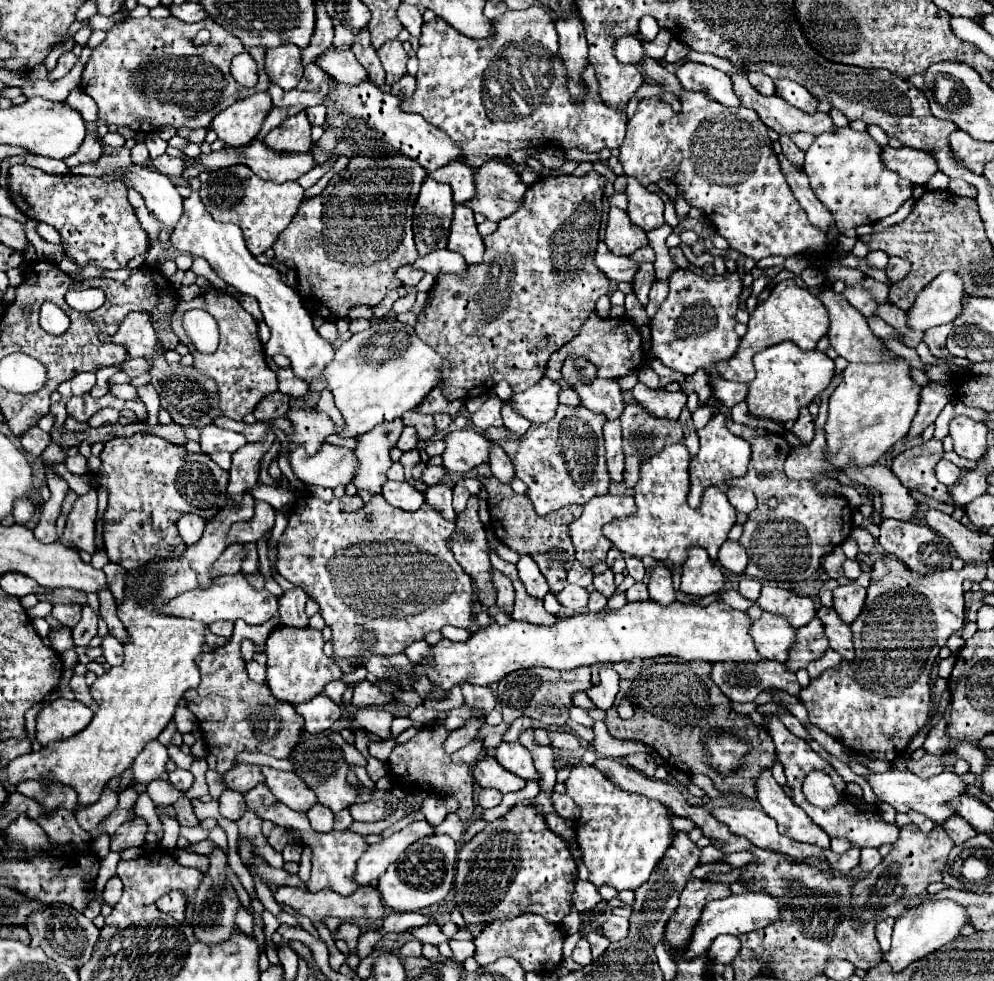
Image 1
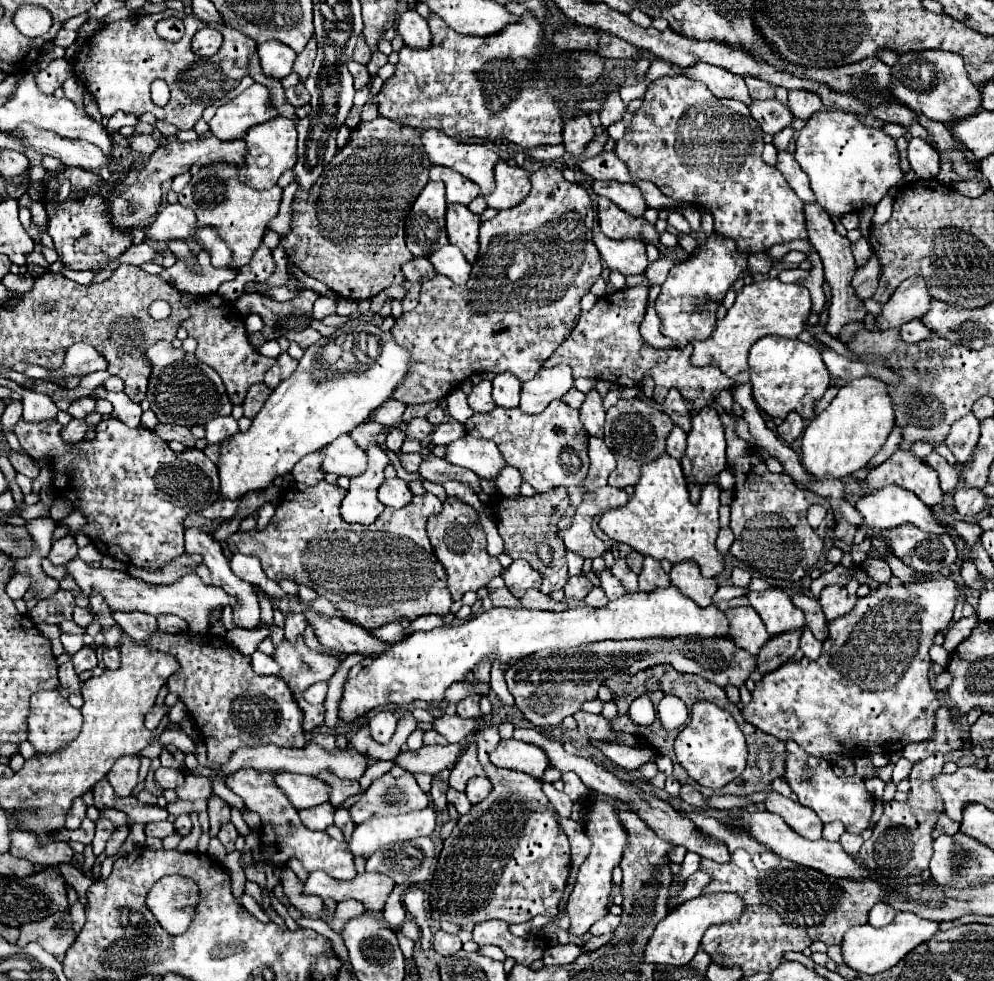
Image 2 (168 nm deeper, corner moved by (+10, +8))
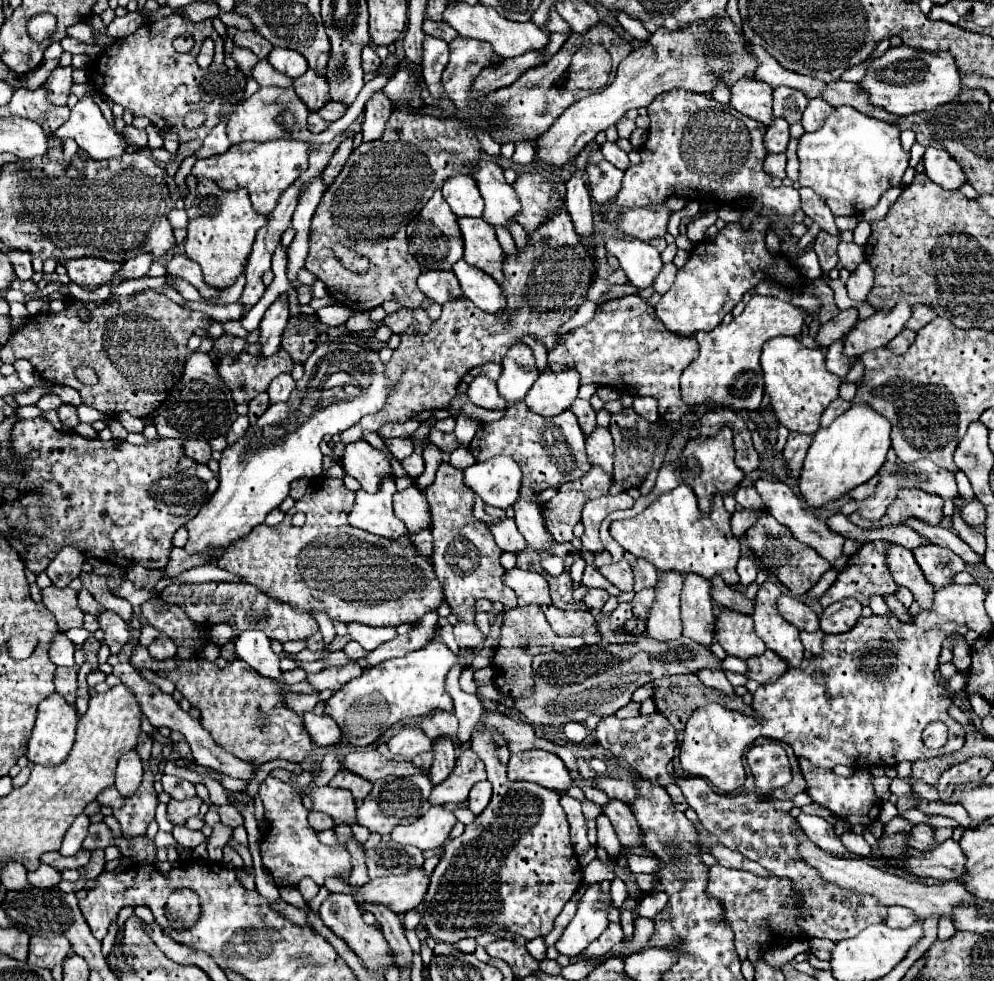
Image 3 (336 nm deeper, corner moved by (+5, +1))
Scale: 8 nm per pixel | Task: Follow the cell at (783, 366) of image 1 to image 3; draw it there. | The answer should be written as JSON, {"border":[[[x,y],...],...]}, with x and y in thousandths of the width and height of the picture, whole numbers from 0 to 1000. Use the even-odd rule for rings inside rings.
{"border":[[[782,343],[768,353],[766,375],[770,387],[770,402],[776,408],[782,430],[794,438],[820,442],[824,438],[828,418],[834,414],[836,408],[844,404],[846,393],[846,385],[830,375],[830,359],[814,357],[802,345]]]}

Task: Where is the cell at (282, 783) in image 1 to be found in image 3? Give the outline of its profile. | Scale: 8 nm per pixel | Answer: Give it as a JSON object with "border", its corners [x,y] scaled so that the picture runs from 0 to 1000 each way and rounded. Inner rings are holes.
{"border":[[[313,801],[309,811],[313,813],[313,828],[327,828],[337,834],[337,840],[357,838],[357,818],[351,805],[341,805],[333,801]]]}

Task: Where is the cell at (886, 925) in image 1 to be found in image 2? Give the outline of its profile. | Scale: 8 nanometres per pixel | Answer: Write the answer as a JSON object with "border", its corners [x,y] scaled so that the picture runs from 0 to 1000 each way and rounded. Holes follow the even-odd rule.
{"border":[[[881,920],[877,927],[875,927],[875,937],[873,941],[879,943],[879,945],[889,945],[893,941],[897,941],[897,937],[901,935],[901,927],[891,923],[891,920]]]}

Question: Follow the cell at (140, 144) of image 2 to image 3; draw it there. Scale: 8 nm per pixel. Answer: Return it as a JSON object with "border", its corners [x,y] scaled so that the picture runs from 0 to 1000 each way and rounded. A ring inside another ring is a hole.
{"border":[[[126,128],[126,135],[124,135],[130,143],[132,149],[138,149],[138,151],[146,151],[148,149],[148,135],[146,133],[138,133],[134,128]]]}

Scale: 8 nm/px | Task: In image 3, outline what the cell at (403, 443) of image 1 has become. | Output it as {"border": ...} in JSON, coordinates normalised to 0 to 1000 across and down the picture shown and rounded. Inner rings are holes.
{"border":[[[391,446],[391,449],[387,449],[387,453],[399,469],[405,469],[415,461],[413,446]]]}

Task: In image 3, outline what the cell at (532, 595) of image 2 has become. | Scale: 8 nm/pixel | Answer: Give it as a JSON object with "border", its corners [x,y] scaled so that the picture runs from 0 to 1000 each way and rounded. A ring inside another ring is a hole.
{"border":[[[544,618],[552,638],[562,648],[587,648],[591,656],[603,656],[605,648],[595,622],[562,622],[558,618]]]}

